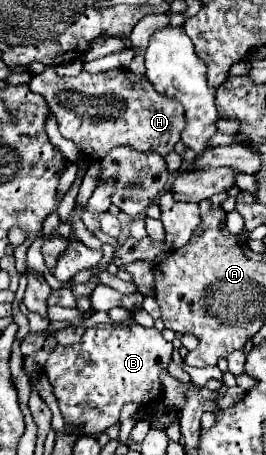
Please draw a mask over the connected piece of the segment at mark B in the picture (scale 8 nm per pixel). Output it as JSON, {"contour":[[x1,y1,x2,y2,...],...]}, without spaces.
{"contour":[[134,319,130,325,96,325,86,329,82,339,74,345,56,345,50,351,48,361,44,363,42,371,48,375,48,381,52,385,52,393,60,405,62,417,66,425,80,427,86,435,100,435,110,425,118,423,120,411,126,403,136,405,152,405,160,399,164,393,162,385,162,371,168,371,168,365,172,363,172,345,166,343,162,333,156,327,142,327]]}

